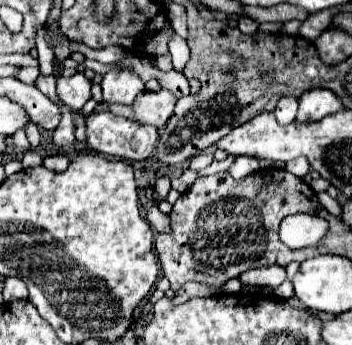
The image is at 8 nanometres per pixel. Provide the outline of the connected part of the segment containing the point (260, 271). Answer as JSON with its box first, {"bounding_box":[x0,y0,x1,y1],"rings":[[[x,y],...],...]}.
{"bounding_box":[239,266,285,288],"rings":[[[263,266],[247,270],[239,276],[243,288],[277,288],[285,280],[285,268]]]}

